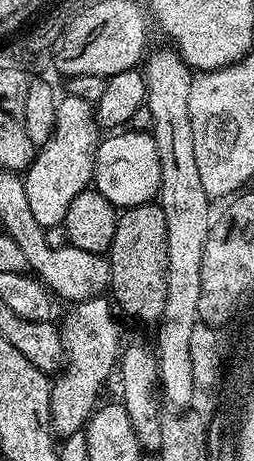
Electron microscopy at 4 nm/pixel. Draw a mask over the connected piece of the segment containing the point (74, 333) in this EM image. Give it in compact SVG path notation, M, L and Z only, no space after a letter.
M106 296L76 301L68 309L71 310L64 315L63 322L57 325L65 364L51 386L51 427L60 438L80 432L86 426L100 404L99 392L107 376L116 372L121 356L119 325L115 322L116 310Z

